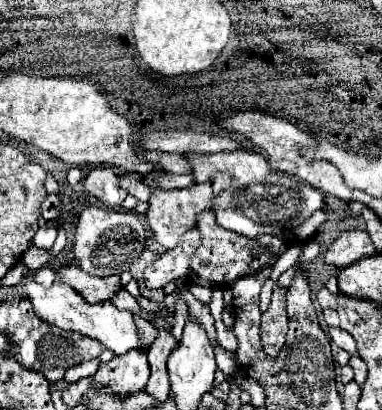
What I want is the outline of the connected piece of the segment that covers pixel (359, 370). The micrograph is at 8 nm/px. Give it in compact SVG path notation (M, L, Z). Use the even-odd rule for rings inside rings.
M352 355L352 359L350 359L350 367L354 369L354 381L358 383L358 385L362 385L364 381L366 381L366 363L362 361L362 357L360 355Z

